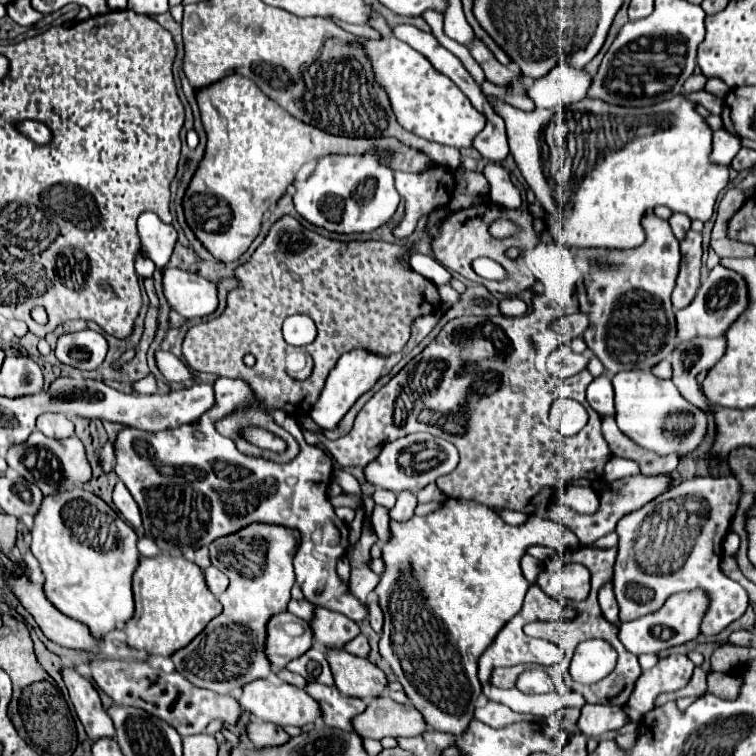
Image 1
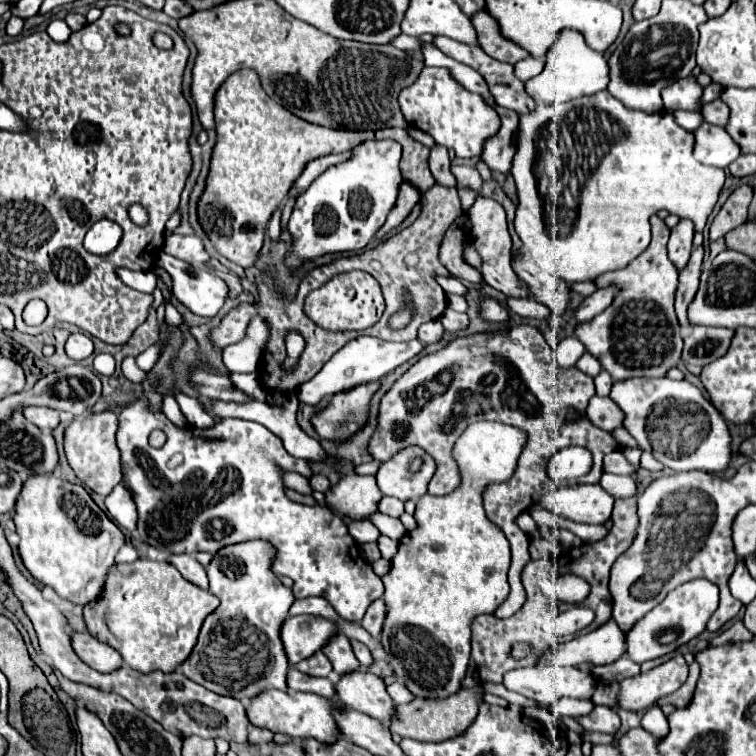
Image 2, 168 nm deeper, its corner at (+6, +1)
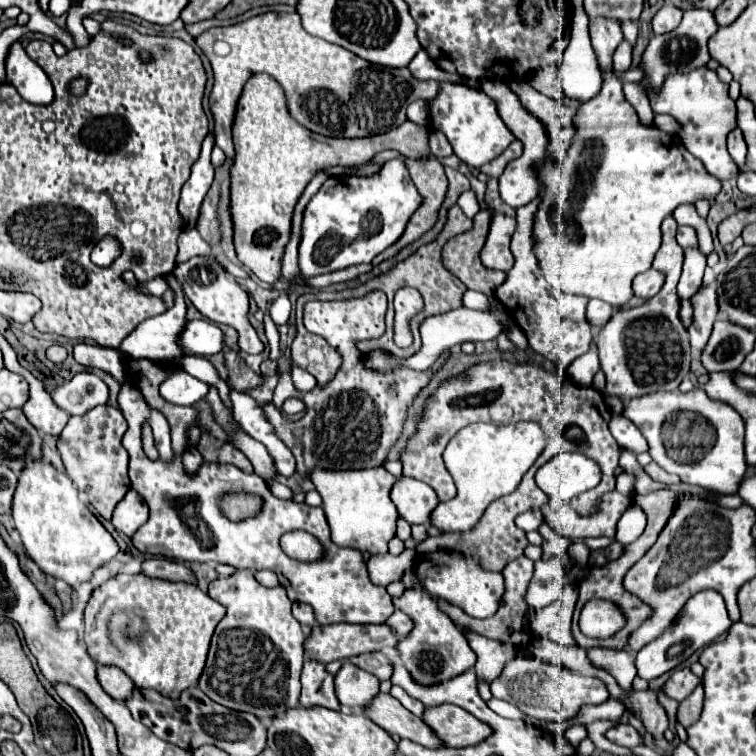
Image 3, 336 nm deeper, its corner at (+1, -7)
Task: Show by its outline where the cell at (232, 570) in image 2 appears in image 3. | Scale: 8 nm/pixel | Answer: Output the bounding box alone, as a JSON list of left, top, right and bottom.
[198,570,306,722]

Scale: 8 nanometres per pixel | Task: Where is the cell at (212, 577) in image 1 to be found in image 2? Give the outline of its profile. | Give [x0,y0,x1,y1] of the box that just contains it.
[169,554,209,590]

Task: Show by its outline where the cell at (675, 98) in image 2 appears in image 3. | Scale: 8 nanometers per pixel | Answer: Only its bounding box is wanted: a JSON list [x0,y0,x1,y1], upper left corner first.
[648,66,738,180]

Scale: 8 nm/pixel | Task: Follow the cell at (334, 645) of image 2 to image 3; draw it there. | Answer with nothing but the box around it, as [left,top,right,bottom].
[336,662,380,710]

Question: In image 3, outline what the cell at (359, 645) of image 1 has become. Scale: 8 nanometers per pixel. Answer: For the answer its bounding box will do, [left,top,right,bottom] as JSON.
[350,652,394,680]

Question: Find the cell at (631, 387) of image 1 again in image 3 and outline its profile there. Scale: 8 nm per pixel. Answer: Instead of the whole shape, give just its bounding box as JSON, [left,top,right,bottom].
[624,388,746,494]

